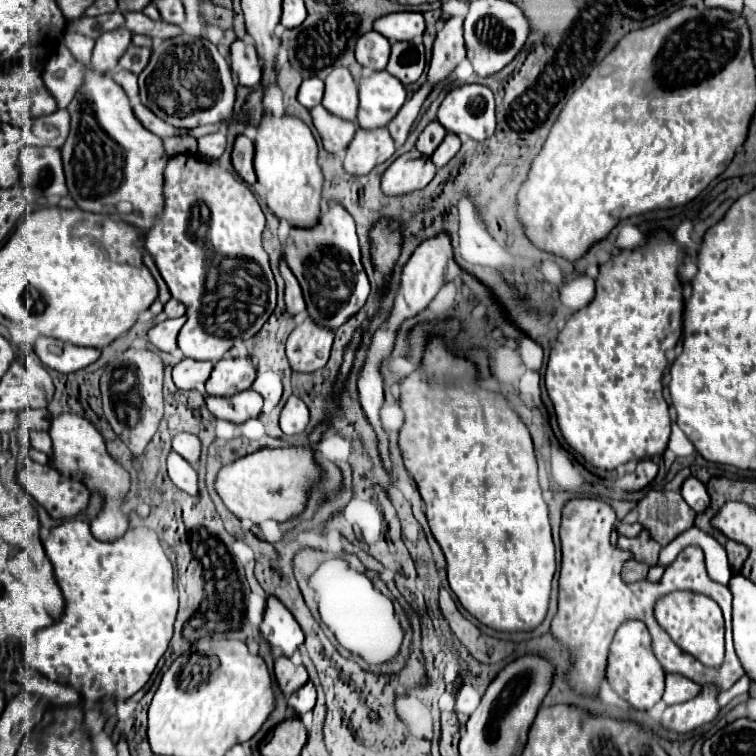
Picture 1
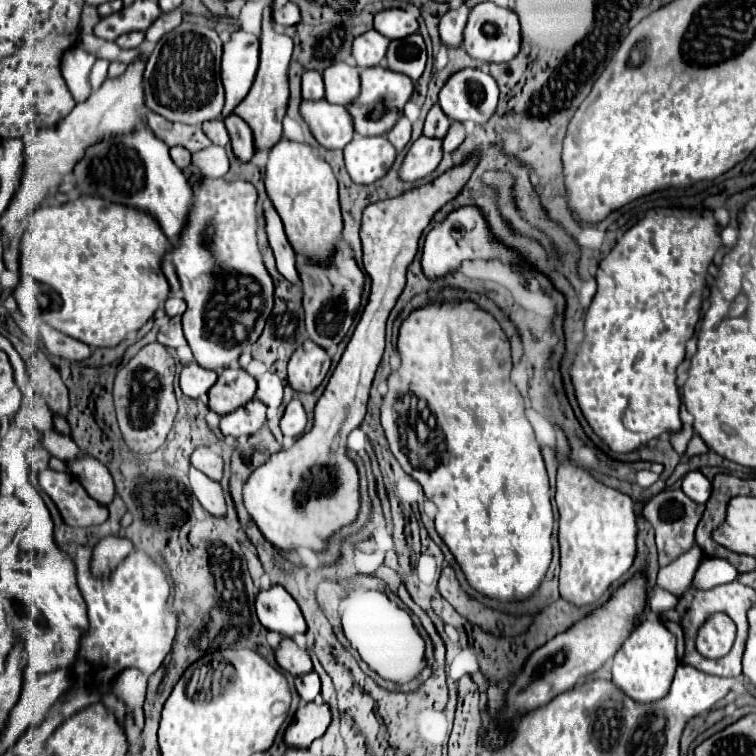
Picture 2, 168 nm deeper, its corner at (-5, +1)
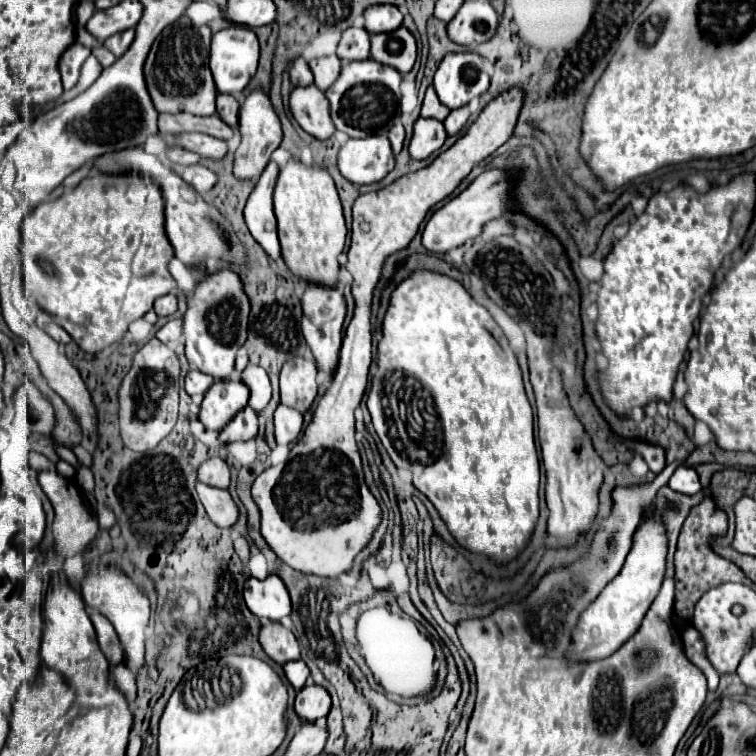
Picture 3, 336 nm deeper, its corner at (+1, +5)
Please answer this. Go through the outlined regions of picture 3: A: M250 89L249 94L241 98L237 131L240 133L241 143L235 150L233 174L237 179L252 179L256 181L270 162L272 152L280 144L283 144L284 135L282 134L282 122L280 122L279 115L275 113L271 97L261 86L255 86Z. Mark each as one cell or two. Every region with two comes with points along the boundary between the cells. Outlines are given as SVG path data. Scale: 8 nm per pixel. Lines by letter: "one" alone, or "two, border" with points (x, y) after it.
A: one

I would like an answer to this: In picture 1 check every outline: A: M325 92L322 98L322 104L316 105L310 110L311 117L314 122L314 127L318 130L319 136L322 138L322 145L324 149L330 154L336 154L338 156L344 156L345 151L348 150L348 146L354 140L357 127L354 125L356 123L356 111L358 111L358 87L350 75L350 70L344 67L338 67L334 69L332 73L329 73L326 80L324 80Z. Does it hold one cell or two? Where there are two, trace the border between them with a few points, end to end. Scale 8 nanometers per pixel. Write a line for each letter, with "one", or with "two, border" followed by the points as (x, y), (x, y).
A: two, border (321, 105), (329, 112), (353, 123)

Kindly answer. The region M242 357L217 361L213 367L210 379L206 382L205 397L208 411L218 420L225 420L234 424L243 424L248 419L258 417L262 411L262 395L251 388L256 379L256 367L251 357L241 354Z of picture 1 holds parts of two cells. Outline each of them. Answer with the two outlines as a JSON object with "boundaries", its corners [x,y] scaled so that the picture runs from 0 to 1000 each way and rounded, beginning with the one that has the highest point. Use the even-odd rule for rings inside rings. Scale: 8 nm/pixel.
{"boundaries":[[[[320,472],[287,478],[282,485],[278,501],[272,505],[271,519],[287,525],[303,525],[331,515],[339,501],[339,485],[332,472]]],[[[336,513],[325,515],[303,525],[274,521],[271,525],[275,544],[288,556],[321,561],[328,554],[341,552],[347,544],[347,522]]]]}

